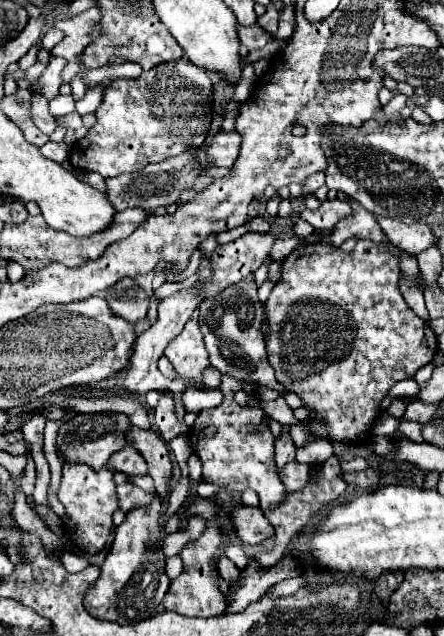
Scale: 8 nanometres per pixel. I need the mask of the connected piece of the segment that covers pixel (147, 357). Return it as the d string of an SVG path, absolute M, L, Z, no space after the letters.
M203 258L201 264L199 264L199 268L197 268L197 282L195 282L191 288L187 288L187 290L179 290L179 292L167 296L167 298L159 304L159 320L157 320L155 326L151 326L151 328L145 330L143 334L139 334L137 346L135 346L135 352L133 352L133 370L129 370L129 374L125 374L123 380L121 380L121 384L123 384L123 388L125 388L127 392L131 392L131 394L145 394L145 392L149 392L149 390L169 388L169 390L173 390L175 398L181 400L181 392L183 392L183 388L185 388L185 382L181 382L181 380L169 380L167 376L163 376L163 374L159 372L159 368L157 368L157 360L163 356L163 350L165 350L165 346L169 344L169 340L173 340L173 338L183 330L185 322L191 318L193 310L199 306L199 302L201 302L201 298L203 298L201 286L203 286L205 282L209 282L211 278L213 278L211 262L209 262L209 258Z

